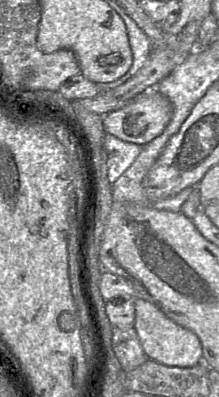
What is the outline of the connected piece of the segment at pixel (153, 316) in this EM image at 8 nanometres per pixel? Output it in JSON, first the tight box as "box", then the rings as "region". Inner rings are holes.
{"box":[134,298,203,367],"region":[[[134,298],[134,328],[149,359],[167,366],[192,367],[203,362],[203,348],[198,336],[172,319],[148,300]]]}

